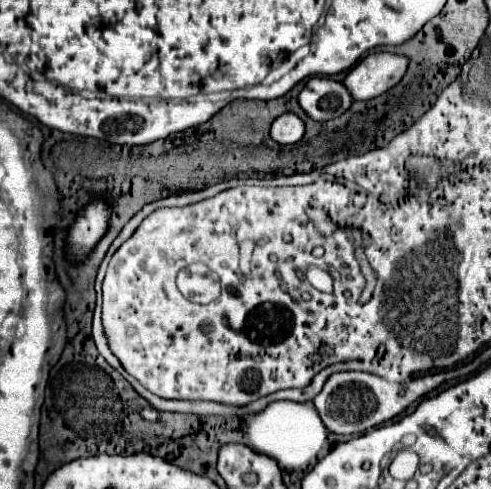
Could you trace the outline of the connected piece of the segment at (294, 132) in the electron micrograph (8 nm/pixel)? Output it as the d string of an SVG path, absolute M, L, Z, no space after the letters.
M293 113L277 117L271 125L271 139L279 145L293 145L303 137L303 133L305 133L303 121Z

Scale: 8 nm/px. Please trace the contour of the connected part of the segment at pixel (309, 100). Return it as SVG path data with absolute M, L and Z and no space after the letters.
M327 77L309 79L297 95L297 101L301 109L307 113L307 117L315 121L335 119L343 115L353 103L349 91L339 81Z

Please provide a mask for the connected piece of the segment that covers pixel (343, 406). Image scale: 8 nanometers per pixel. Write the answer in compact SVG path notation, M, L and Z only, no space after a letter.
M465 363L465 365L457 365L455 369L449 369L449 371L411 377L405 383L391 383L391 381L385 381L383 377L365 373L365 371L341 371L341 373L333 373L327 379L325 387L313 399L313 403L329 431L339 433L339 435L361 435L373 427L379 427L387 421L391 421L393 417L403 413L413 401L427 395L441 383L455 379L455 377L469 375L469 373L473 373L473 369L469 367L469 363Z

